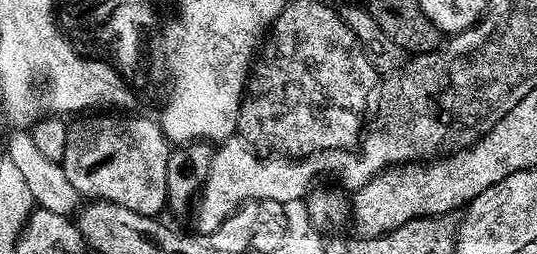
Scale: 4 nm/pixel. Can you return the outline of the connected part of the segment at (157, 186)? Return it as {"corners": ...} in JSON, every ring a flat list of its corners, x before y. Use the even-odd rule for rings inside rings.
{"corners":[[115,114,92,118,84,122,78,118,68,124,66,148,60,165,66,171,67,180,71,181,81,197,89,201,123,205,140,215,160,216,167,207,167,157,171,144,161,132,160,122,153,119,135,119,128,114]]}

